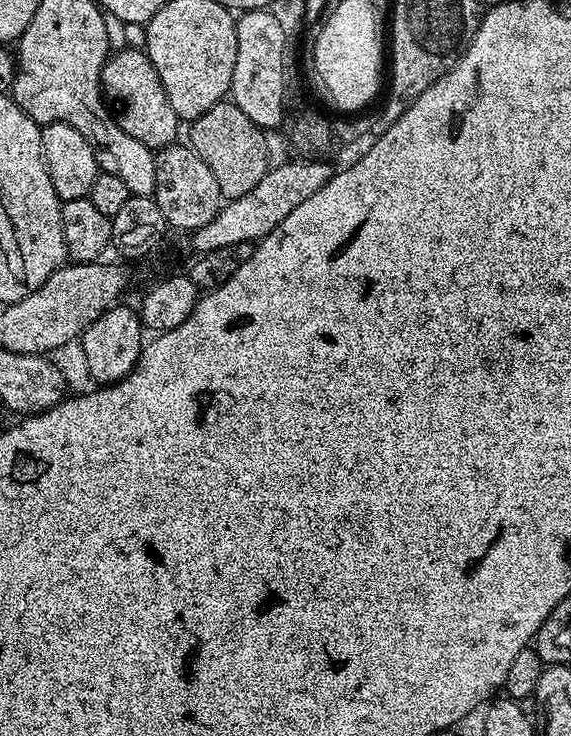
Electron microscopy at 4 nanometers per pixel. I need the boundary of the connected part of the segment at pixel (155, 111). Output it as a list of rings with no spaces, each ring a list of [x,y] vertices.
[[[125,46],[109,55],[100,75],[100,87],[105,101],[114,105],[116,121],[126,134],[130,134],[130,138],[138,138],[138,142],[153,150],[167,148],[169,144],[177,143],[176,131],[182,128],[182,121],[170,107],[158,70],[154,70],[147,52],[132,47]]]

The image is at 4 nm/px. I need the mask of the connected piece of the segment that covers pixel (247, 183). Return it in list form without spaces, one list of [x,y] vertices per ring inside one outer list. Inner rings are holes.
[[[231,102],[216,104],[206,114],[191,121],[192,140],[190,147],[196,151],[198,158],[210,166],[214,179],[218,181],[218,190],[225,201],[242,198],[242,194],[250,194],[258,182],[268,173],[265,133],[238,106]]]

